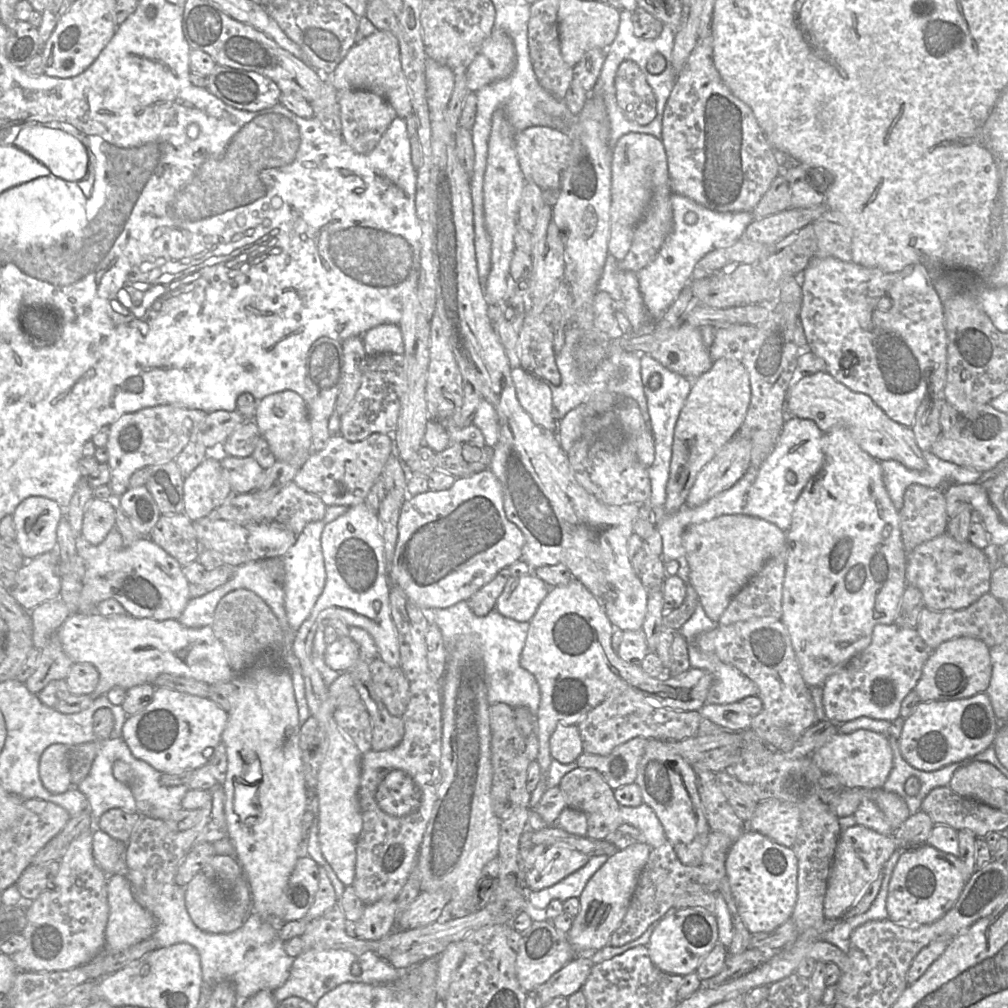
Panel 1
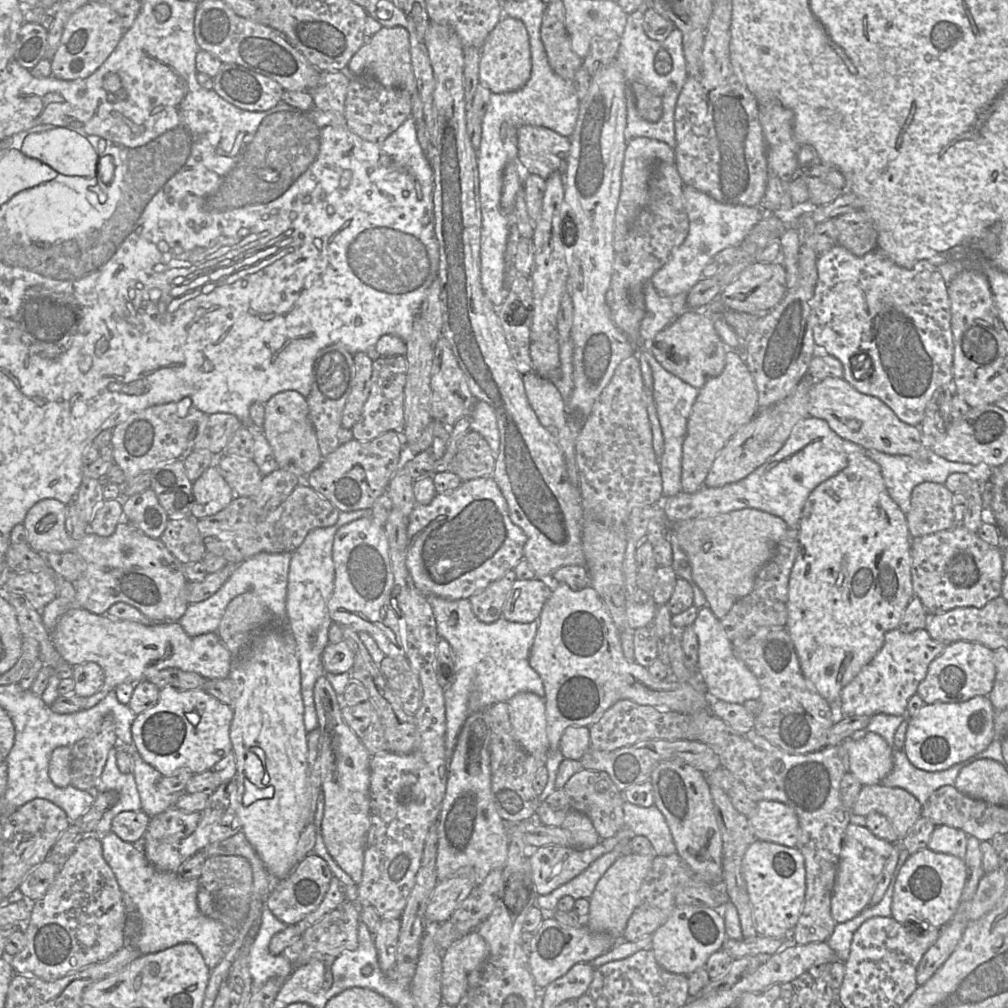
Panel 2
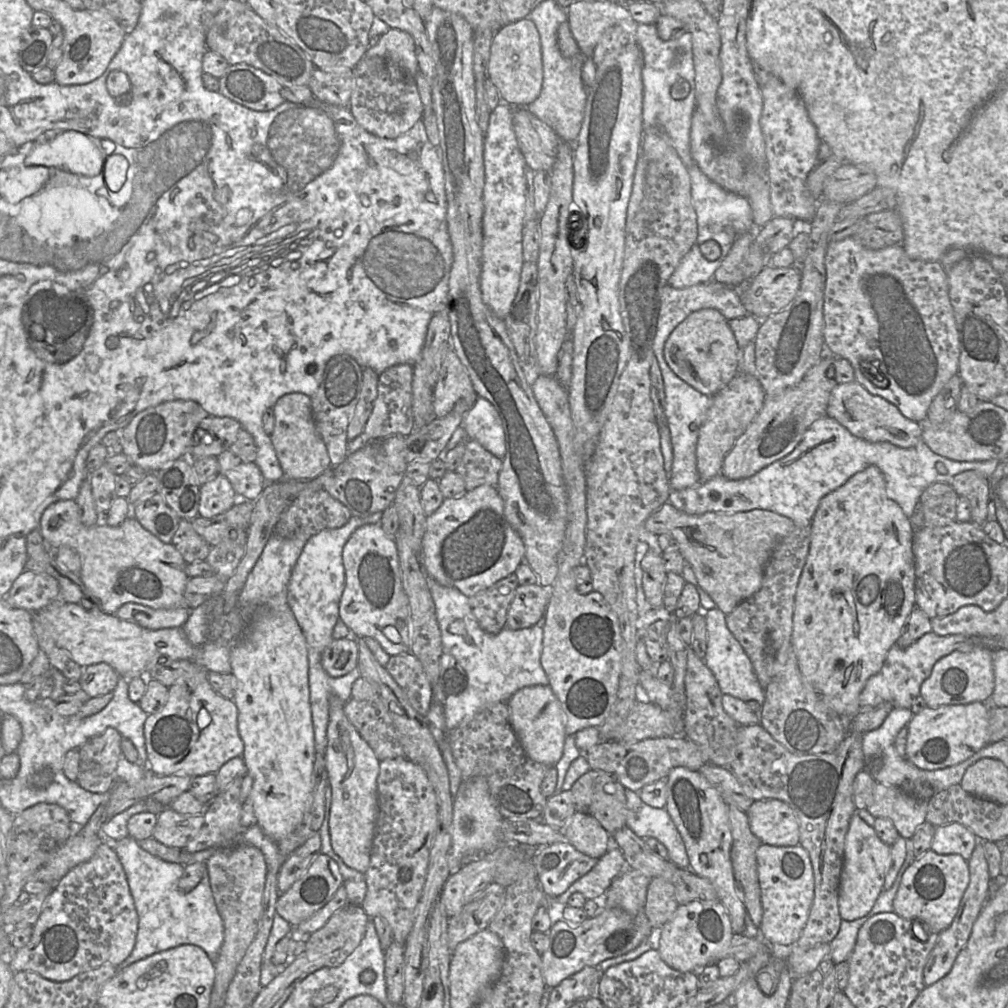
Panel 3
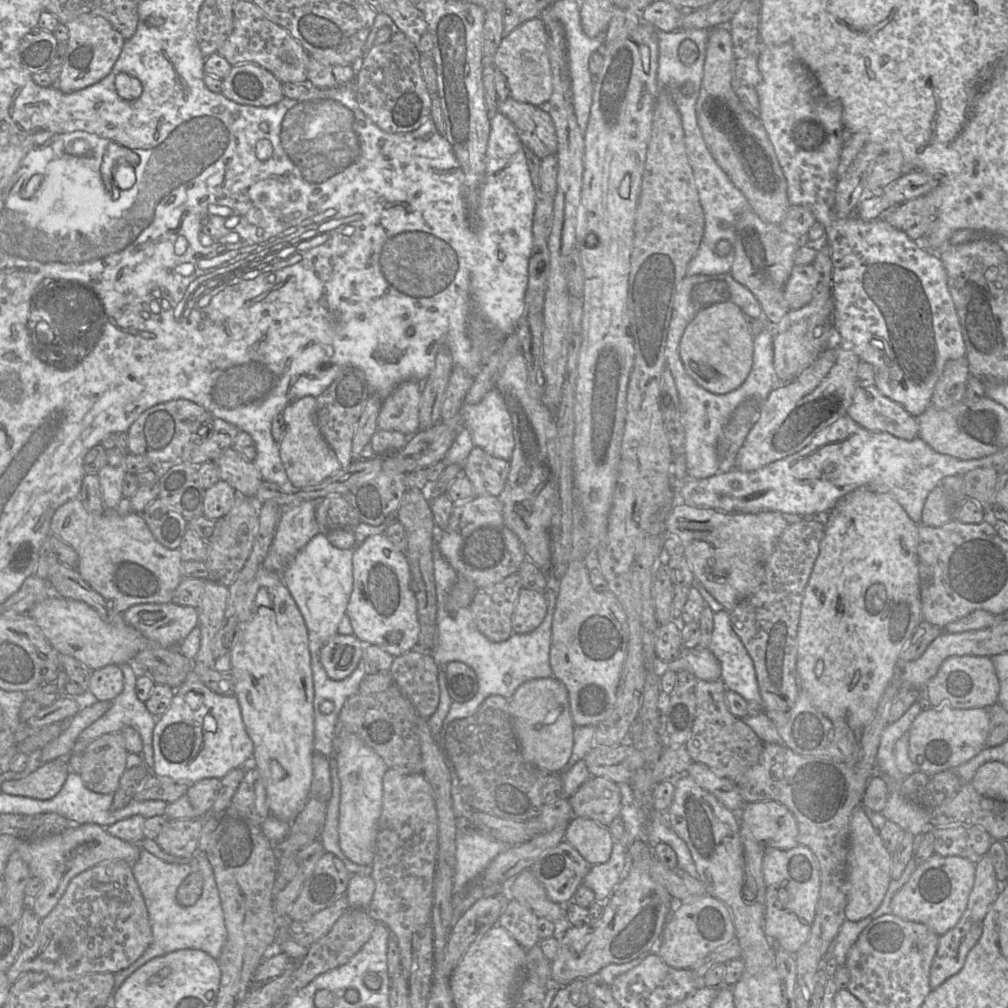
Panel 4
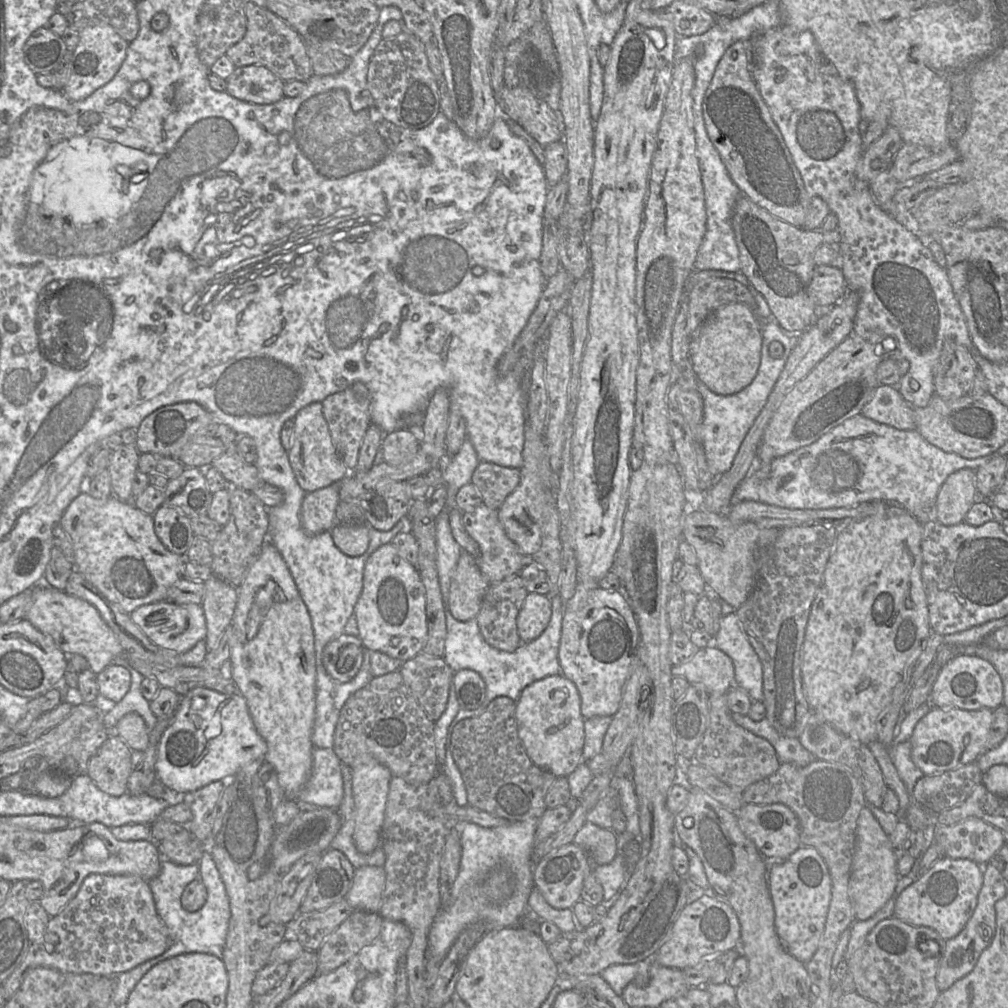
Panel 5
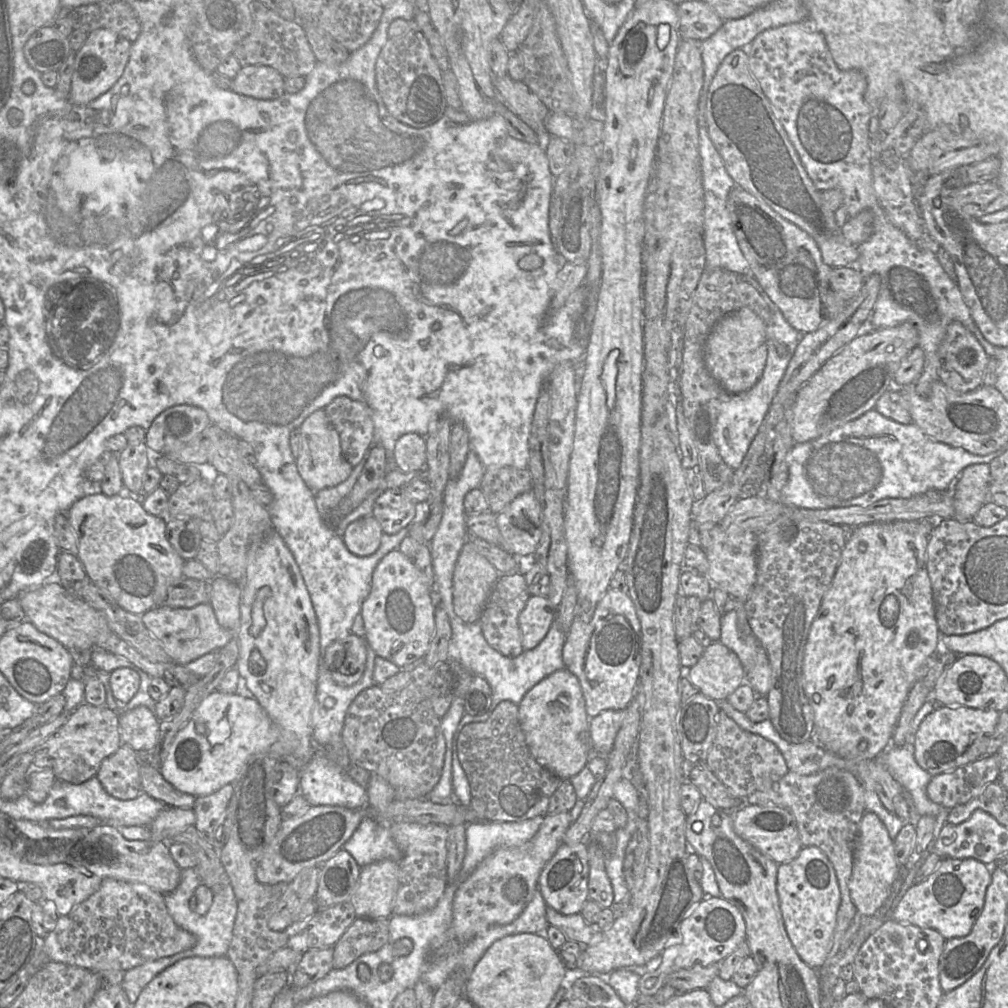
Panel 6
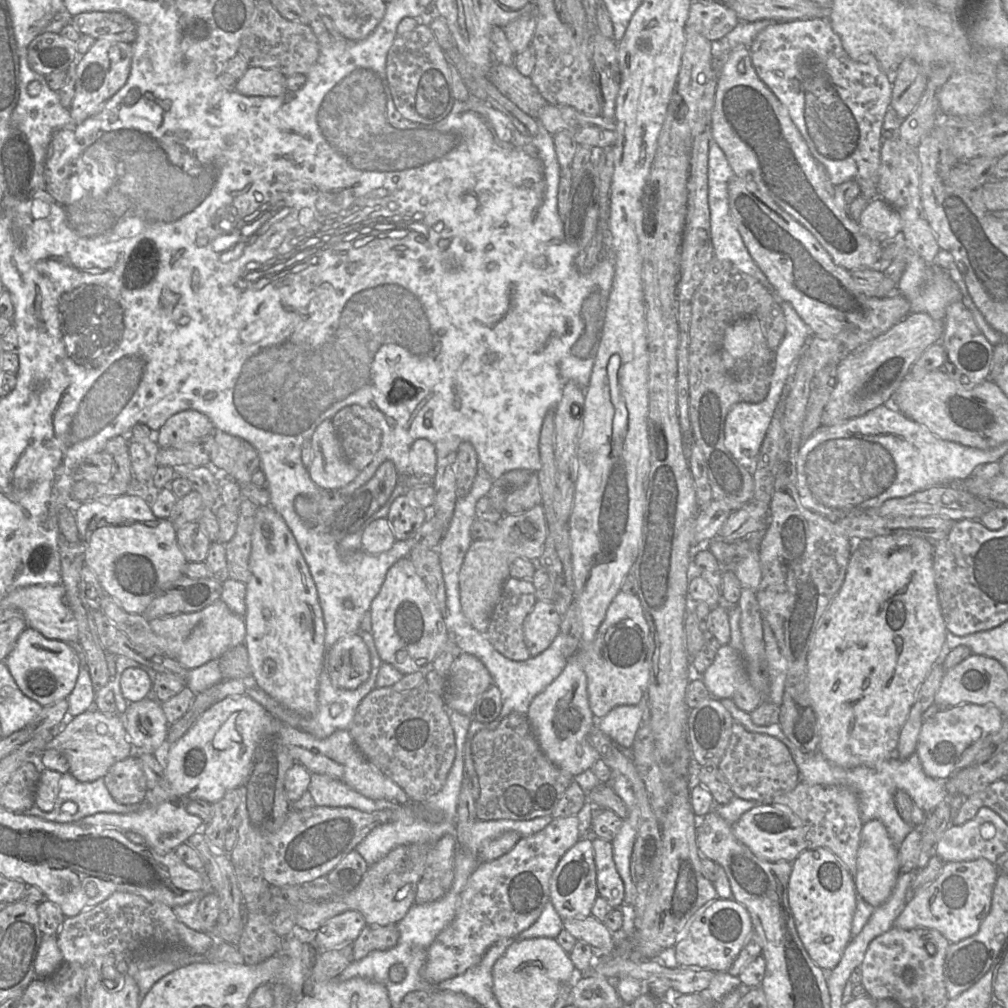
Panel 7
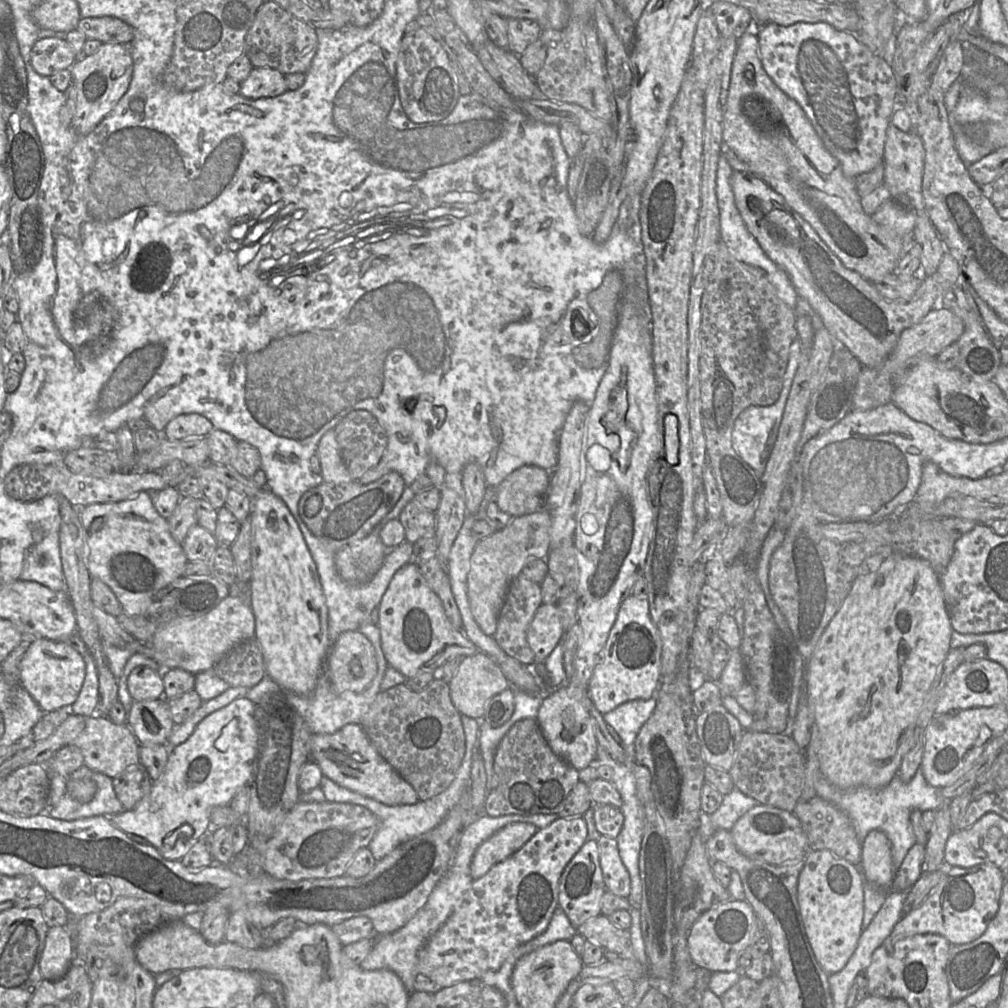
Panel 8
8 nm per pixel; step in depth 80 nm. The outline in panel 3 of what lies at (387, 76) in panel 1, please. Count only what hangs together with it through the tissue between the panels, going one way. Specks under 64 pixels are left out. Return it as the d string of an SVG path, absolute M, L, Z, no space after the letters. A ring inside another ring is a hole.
M390 28L378 40L371 44L364 57L382 57L406 72L413 78L419 72L412 36L405 31Z

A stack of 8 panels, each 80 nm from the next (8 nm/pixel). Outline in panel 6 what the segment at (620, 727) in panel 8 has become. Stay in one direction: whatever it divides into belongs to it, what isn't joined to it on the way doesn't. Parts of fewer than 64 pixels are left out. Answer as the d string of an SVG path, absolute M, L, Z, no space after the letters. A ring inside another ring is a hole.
M606 710L589 720L592 755L606 758L625 717L624 710Z

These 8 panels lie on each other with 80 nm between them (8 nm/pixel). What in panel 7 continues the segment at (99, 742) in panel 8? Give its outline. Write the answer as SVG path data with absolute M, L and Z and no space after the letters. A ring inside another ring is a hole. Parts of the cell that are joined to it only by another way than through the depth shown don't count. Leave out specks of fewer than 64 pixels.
M95 708L68 718L61 729L57 729L55 735L46 743L45 750L49 749L58 750L67 757L70 764L68 773L80 782L103 778L115 763L135 753L121 716L108 715Z

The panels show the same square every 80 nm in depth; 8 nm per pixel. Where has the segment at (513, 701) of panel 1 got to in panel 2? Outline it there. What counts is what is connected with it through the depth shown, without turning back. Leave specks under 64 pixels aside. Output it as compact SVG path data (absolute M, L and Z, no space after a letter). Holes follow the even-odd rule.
M427 594L426 597L433 611L437 633L450 645L456 666L454 683L446 692L442 692L446 709L445 747L448 763L448 755L451 757L453 754L458 733L470 716L481 714L495 703L508 702L520 692L544 696L543 682L529 664L539 619L523 624L501 617L486 624L474 615L468 599L447 600L433 594ZM453 613L457 614L455 625L449 624Z

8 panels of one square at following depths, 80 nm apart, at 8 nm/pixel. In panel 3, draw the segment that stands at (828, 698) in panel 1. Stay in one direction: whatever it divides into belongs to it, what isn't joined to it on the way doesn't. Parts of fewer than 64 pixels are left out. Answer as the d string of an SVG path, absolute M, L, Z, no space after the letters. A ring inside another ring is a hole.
M927 633L906 648L893 645L878 673L871 676L859 696L861 709L871 709L882 703L891 703L894 708L910 709L913 700L920 695L922 683L930 676L935 663L942 657L960 649L984 647L992 651L1002 649L992 637L948 635Z

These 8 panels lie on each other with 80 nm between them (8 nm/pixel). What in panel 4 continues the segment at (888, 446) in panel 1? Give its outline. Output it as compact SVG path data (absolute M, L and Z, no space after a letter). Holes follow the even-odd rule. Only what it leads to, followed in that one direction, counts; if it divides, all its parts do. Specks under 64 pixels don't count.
M876 385L856 387L847 415L868 430L886 432L908 441L919 437L918 418L912 416L901 404L883 395Z

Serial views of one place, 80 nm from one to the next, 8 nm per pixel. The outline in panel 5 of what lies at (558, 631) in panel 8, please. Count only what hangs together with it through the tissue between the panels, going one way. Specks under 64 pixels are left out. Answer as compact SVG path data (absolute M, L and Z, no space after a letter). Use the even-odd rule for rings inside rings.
M528 592L516 619L521 642L538 638L547 627L551 614L551 601L547 595Z

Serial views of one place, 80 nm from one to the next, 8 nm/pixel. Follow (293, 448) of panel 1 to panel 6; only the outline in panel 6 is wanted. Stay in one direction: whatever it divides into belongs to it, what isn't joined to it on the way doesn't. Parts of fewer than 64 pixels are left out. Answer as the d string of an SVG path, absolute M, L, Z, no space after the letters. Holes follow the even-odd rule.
M319 409L310 414L298 428L300 435L299 453L296 457L297 469L307 486L315 491L334 487L345 481L353 467L345 459L338 433L325 414Z

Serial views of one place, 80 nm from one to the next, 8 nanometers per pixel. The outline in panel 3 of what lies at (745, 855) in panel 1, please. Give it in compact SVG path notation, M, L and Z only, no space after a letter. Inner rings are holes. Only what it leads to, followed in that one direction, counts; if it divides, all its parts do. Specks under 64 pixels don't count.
M761 844L756 852L763 917L760 937L772 947L791 948L804 929L814 899L814 876L809 854L802 846L776 847Z

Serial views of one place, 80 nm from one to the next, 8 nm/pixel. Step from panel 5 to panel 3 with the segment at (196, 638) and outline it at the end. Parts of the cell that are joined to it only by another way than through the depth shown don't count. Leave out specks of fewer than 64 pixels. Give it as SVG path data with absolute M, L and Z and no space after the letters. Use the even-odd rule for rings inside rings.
M126 603L115 613L115 616L124 621L130 621L149 630L165 628L182 628L189 618L190 610L187 607L175 609L153 609L136 603Z

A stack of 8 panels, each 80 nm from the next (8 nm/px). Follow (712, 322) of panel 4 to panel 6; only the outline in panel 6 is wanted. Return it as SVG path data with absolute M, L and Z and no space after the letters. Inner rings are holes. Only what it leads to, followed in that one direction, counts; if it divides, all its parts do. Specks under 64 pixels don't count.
M741 308L720 319L704 346L704 362L711 376L730 394L752 388L763 374L767 360L764 323L750 308Z

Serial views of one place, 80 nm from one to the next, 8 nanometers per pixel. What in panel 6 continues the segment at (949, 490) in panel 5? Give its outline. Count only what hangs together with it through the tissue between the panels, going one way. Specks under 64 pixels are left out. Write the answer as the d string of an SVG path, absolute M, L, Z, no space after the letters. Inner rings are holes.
M974 464L966 467L954 482L954 516L959 522L973 519L978 510L988 501L991 483L989 464Z

